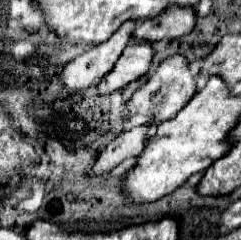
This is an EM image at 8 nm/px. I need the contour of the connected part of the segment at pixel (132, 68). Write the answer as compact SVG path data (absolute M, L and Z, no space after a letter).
M127 44L127 48L121 54L121 60L117 60L115 68L109 74L105 74L97 84L99 94L107 96L115 90L125 88L129 82L139 80L151 66L151 58L153 58L151 44Z

